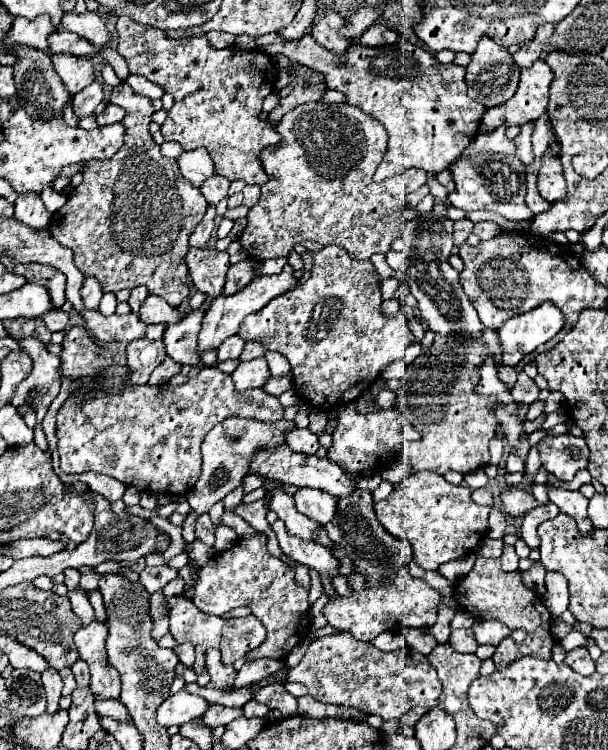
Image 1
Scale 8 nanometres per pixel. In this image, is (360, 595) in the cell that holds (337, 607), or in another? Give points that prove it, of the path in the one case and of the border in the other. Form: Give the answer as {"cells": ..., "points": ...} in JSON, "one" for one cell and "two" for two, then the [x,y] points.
{"cells":"one","points":[[350,601]]}

